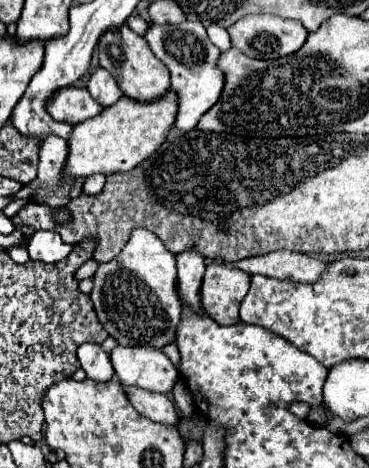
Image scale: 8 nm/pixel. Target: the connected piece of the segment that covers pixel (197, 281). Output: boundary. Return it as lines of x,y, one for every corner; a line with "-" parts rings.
183,251
177,257
177,289
187,307
191,311
199,311
205,315
205,309
201,305
199,289
201,289
201,279
205,273
205,259
199,257
195,251

